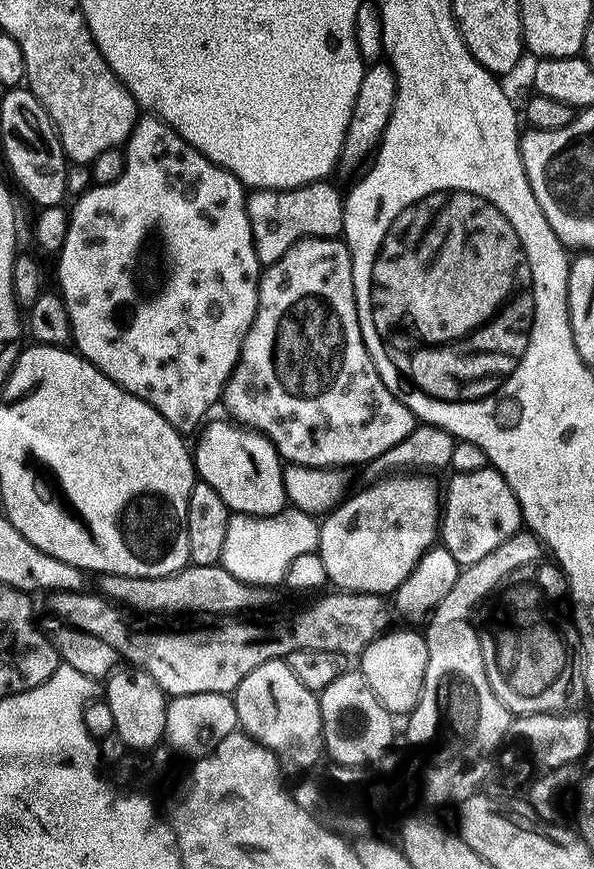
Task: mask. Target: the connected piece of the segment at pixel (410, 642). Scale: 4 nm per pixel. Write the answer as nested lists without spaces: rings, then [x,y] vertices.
[[[389,630],[361,653],[358,657],[358,671],[381,706],[392,713],[393,717],[404,718],[416,708],[422,690],[422,678],[426,678],[427,661],[427,635]]]

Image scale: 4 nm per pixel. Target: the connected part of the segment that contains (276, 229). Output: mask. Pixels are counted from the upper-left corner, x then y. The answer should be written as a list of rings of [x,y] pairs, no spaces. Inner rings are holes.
[[[320,180],[317,184],[307,184],[294,190],[253,191],[248,197],[248,213],[261,265],[276,264],[303,240],[334,240],[343,237],[345,199],[345,193],[339,192],[328,180]]]

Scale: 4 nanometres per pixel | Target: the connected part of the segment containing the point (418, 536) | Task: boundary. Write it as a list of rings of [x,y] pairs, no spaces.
[[[433,477],[386,478],[333,509],[322,522],[318,551],[329,583],[345,593],[395,595],[425,553],[438,540],[442,498]]]

